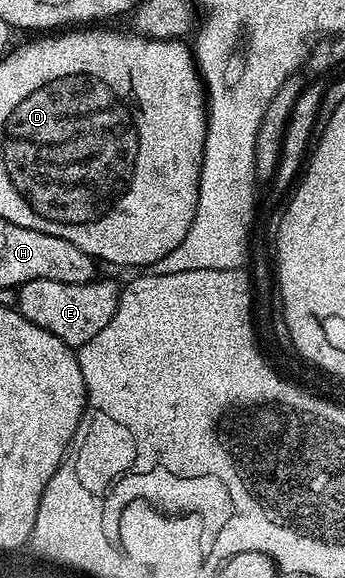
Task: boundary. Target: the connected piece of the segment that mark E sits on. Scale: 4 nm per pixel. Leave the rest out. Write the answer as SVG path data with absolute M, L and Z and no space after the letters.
M97 277L91 283L70 285L62 281L35 279L21 283L16 296L16 307L26 321L54 333L68 347L79 349L90 341L90 337L102 333L106 325L110 325L110 317L114 317L114 309L118 309L121 288L115 287L108 279Z

